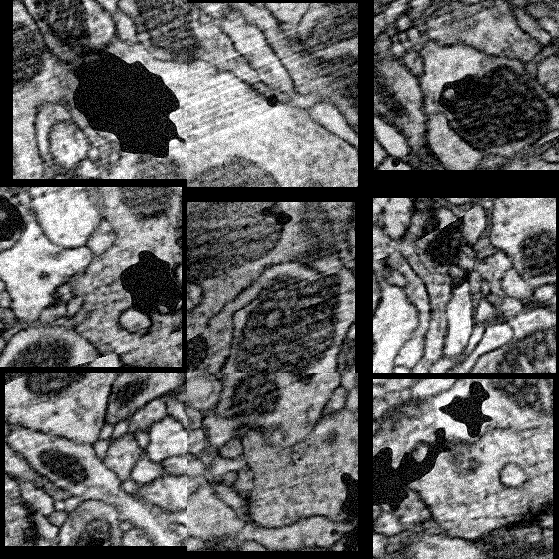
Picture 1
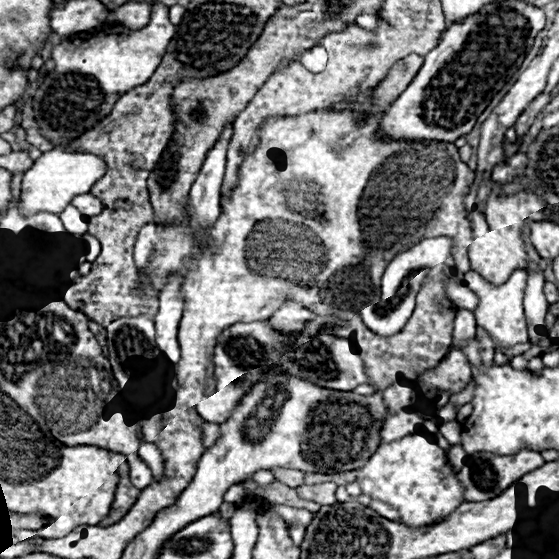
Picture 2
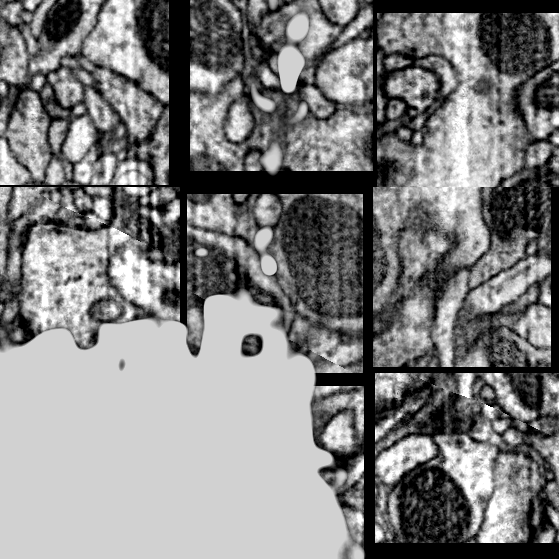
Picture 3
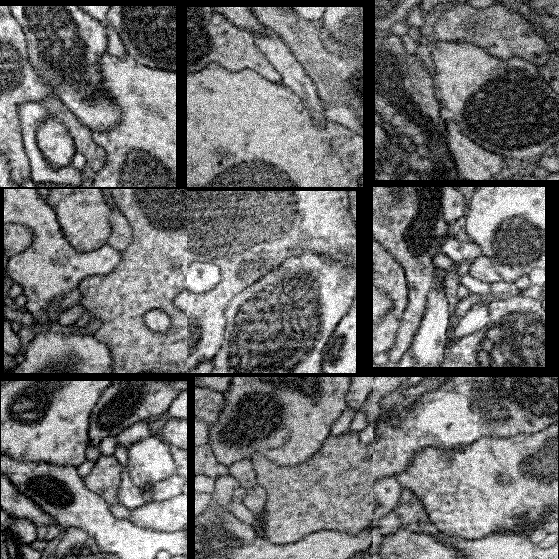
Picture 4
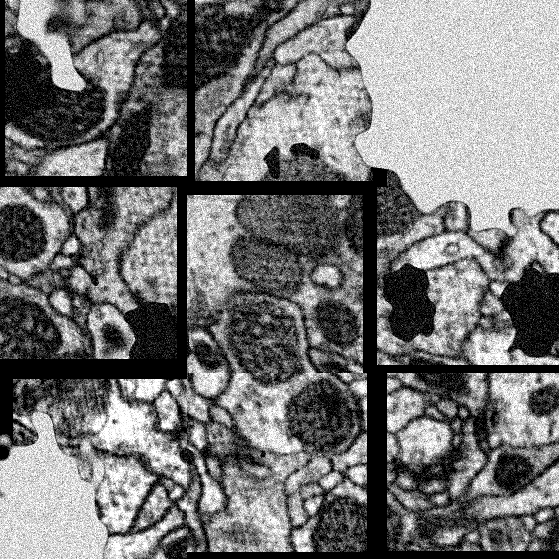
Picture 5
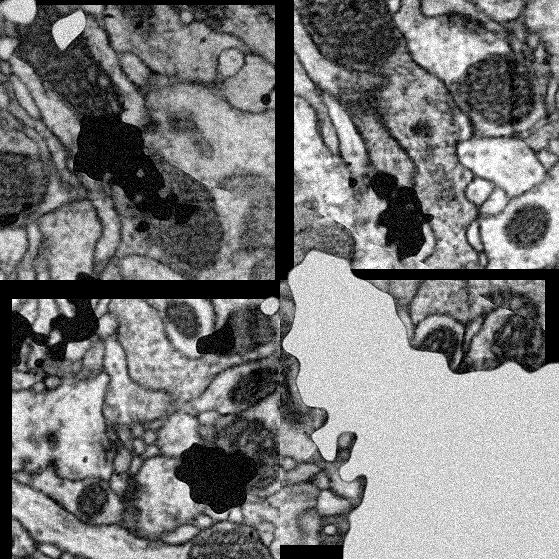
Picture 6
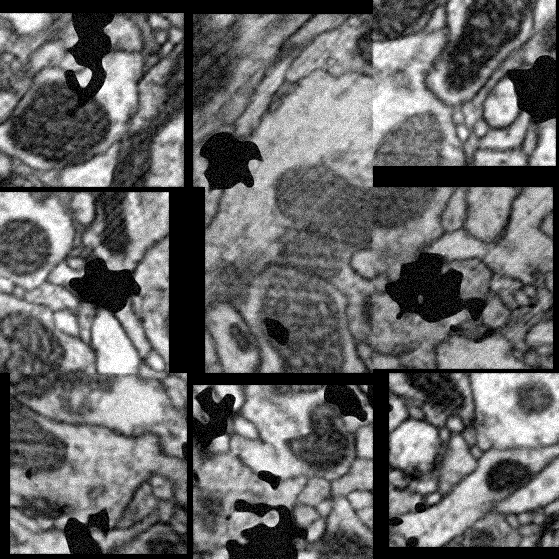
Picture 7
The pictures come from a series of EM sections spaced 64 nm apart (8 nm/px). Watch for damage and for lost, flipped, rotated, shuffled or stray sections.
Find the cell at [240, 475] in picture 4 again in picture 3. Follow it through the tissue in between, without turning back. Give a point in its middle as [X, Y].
[84, 203]

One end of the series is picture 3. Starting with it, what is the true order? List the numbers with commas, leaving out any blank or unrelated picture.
3, 1, 4, 7, 5, 6, 2

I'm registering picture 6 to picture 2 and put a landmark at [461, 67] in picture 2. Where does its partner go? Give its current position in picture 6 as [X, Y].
[86, 68]

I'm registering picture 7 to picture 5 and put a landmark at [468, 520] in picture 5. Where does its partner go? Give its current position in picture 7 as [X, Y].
[457, 521]

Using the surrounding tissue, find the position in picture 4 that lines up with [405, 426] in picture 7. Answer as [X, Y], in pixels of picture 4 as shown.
[156, 441]

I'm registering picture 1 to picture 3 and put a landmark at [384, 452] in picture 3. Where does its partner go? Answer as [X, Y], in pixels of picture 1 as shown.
[444, 163]

